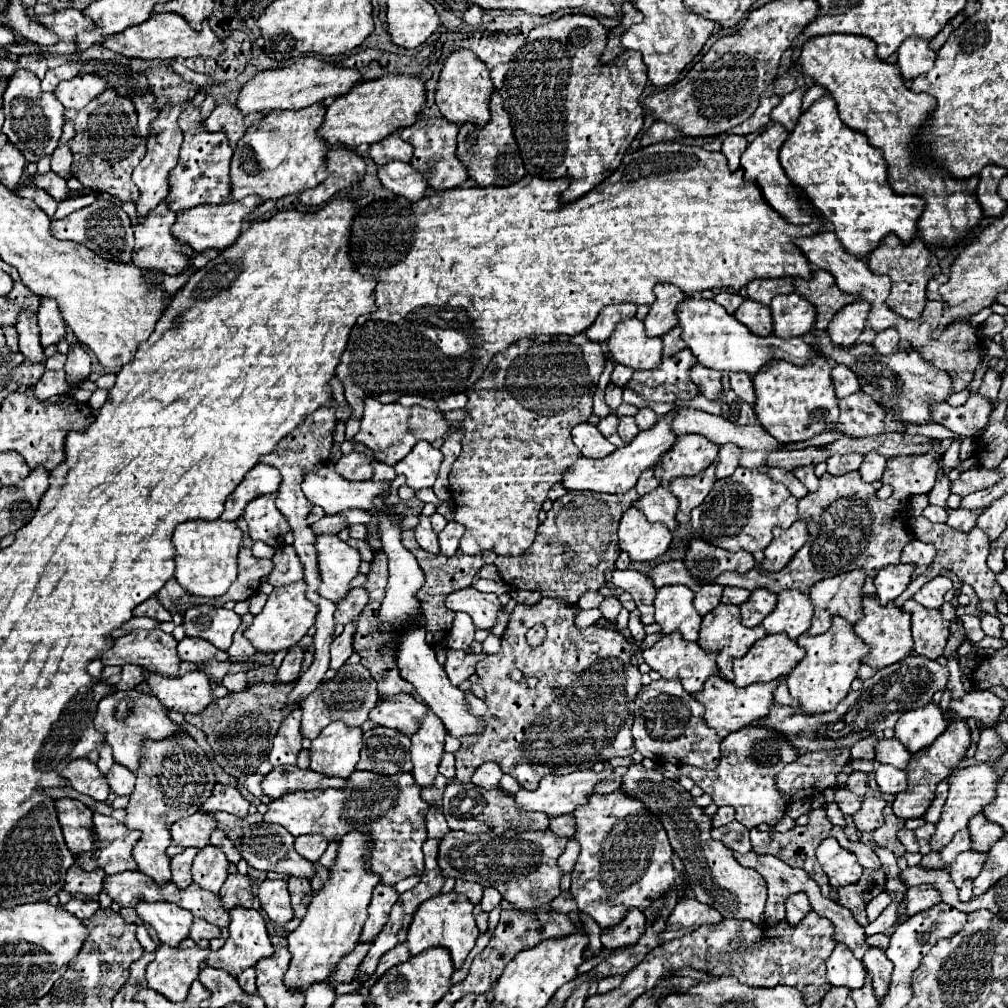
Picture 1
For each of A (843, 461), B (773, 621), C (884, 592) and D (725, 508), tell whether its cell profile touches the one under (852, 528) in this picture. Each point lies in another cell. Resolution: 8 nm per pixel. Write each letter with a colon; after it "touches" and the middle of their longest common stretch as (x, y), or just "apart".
A: touches (840, 474)
B: touches (794, 589)
C: touches (886, 566)
D: touches (797, 509)

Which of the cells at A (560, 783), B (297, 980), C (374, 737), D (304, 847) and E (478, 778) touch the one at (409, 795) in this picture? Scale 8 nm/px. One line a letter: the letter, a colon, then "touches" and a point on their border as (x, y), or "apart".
A: apart
B: touches (370, 852)
C: touches (381, 773)
D: touches (313, 832)
E: apart

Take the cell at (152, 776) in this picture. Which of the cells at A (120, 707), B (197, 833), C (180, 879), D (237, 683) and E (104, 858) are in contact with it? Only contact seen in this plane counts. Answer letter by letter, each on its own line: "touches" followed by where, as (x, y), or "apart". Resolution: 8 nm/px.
A: touches (153, 740)
B: touches (170, 834)
C: touches (170, 869)
D: apart
E: touches (135, 843)

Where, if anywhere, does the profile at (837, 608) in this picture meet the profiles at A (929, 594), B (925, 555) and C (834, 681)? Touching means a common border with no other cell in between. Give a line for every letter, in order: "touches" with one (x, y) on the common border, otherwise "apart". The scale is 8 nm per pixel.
A: apart
B: apart
C: touches (830, 625)

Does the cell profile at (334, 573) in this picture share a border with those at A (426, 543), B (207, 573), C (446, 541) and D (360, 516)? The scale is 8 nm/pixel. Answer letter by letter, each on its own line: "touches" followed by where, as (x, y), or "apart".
A: apart
B: apart
C: apart
D: apart

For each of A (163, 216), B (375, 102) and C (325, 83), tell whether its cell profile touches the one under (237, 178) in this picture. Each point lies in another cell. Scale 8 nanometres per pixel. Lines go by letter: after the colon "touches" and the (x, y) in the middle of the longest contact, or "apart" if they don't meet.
A: apart
B: touches (319, 128)
C: touches (294, 109)

